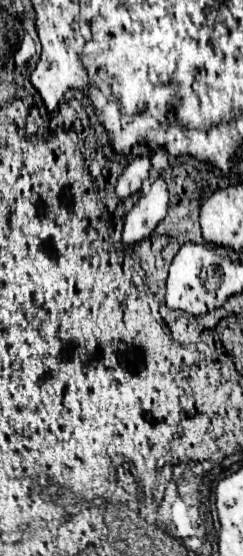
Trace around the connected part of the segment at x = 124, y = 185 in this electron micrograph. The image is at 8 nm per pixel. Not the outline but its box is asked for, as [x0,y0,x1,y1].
[116,156,150,198]

